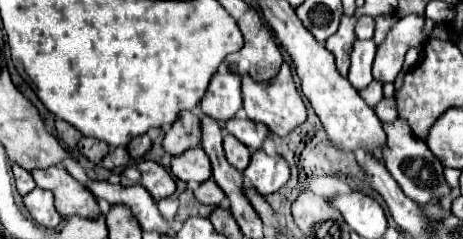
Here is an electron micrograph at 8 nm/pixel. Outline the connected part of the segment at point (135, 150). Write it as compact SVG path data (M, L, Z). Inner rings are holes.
M144 134L144 136L140 136L140 138L134 138L134 140L128 144L128 152L130 152L130 156L132 156L134 160L140 160L140 158L146 156L146 152L150 150L150 146L152 146L152 142L150 142L150 138Z

